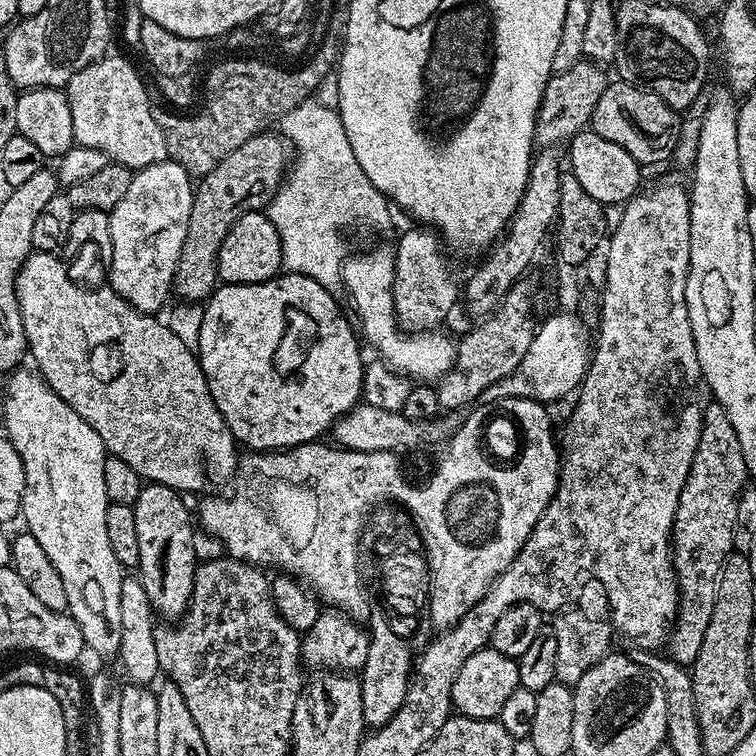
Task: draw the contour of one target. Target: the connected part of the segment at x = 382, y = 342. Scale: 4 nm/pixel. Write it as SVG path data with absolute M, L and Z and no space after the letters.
M368 248L365 252L356 252L344 261L343 287L348 288L348 296L352 306L360 318L359 331L363 339L372 343L377 357L403 377L416 382L436 382L451 370L456 361L456 344L443 336L443 331L429 330L427 332L410 332L396 323L394 310L394 264L396 257L393 249Z

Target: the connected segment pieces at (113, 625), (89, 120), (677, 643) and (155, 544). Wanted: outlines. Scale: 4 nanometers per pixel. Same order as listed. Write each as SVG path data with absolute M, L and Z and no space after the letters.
M16 370L7 377L8 385L4 388L4 428L6 437L13 444L14 449L21 455L22 466L25 470L25 486L22 503L22 520L25 520L26 530L30 534L34 534L34 538L38 538L38 543L42 545L42 550L46 550L47 557L50 562L54 562L54 566L58 570L58 574L62 577L62 586L66 590L66 602L68 603L68 615L72 617L74 622L78 622L78 630L82 630L82 638L84 639L85 649L89 653L93 652L96 656L112 656L115 657L120 651L120 643L122 642L122 613L120 613L120 596L122 594L122 582L124 581L126 572L121 568L118 558L114 558L114 549L110 547L110 538L106 535L106 510L108 509L108 495L106 494L106 482L102 478L102 466L106 449L102 438L98 438L98 434L94 434L94 426L90 426L90 422L86 422L86 418L78 418L78 414L74 414L74 410L70 410L70 406L66 406L66 402L62 402L62 398L58 398L58 394L54 394L54 390L50 390L50 386L35 371L20 372Z
M105 55L86 70L78 70L66 86L70 118L74 118L74 141L94 150L102 150L113 164L139 170L169 159L162 126L154 122L153 101L148 101L144 80L136 68L120 56Z
M705 403L698 450L694 450L694 462L686 486L682 486L672 527L672 569L676 571L678 607L666 649L680 666L691 666L698 658L698 650L702 650L702 638L706 638L706 626L710 626L710 614L714 614L716 579L726 558L734 551L735 518L740 495L746 488L744 483L749 480L746 458L742 458L742 446L738 434L734 434L730 417L720 404Z
M145 483L135 504L134 523L138 530L138 579L146 598L150 598L153 613L165 616L165 621L176 622L188 611L188 603L194 590L194 574L198 557L192 541L194 516L184 505L185 497L165 484Z

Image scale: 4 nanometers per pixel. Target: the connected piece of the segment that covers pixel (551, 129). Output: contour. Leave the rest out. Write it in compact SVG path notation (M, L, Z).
M582 58L577 64L570 66L570 70L557 72L550 77L536 115L537 145L563 145L591 125L594 106L598 106L598 98L602 98L602 90L606 90L610 82L609 77L604 77L604 71L601 65Z

